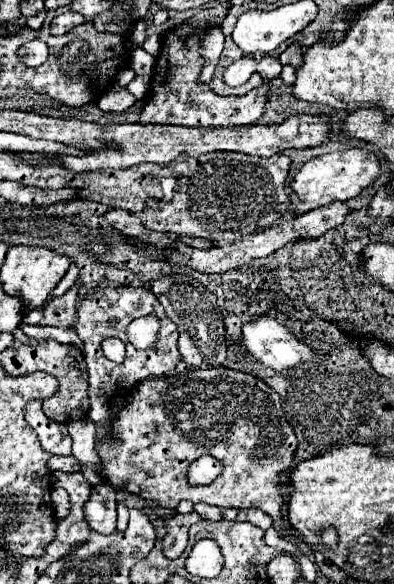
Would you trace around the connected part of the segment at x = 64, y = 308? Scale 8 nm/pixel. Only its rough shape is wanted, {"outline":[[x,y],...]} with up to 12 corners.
{"outline":[[82,283],[52,299],[40,325],[74,327]]}

